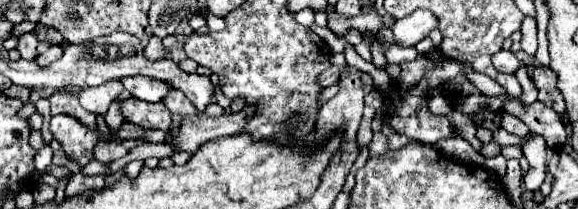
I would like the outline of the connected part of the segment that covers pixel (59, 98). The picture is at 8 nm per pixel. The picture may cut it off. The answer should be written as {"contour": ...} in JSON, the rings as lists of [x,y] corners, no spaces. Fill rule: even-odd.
{"contour":[[[56,91],[50,95],[50,107],[52,107],[52,115],[60,115],[60,113],[66,113],[66,115],[74,115],[76,119],[80,119],[82,123],[86,123],[88,127],[94,127],[96,125],[96,115],[86,111],[80,103],[78,103],[78,97],[74,97],[72,93],[62,93],[62,91]]]}

